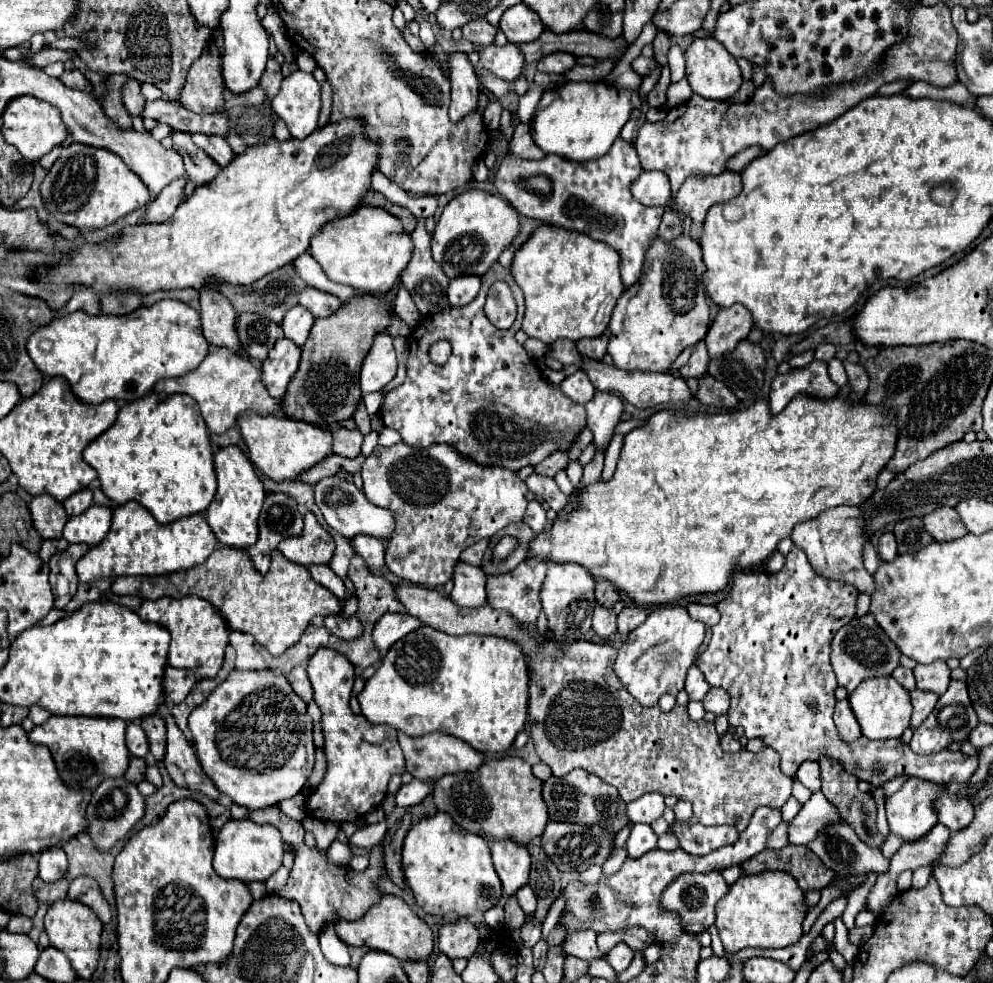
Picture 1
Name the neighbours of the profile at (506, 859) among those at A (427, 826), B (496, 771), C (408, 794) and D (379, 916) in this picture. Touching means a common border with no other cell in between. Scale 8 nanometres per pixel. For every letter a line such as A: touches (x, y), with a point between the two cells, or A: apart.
A: touches (495, 869)
B: touches (511, 839)
C: apart
D: apart

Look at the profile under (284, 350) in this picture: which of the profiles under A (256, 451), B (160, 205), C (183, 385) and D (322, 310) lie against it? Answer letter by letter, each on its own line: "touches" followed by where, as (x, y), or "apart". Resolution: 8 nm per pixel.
A: apart
B: apart
C: touches (265, 386)
D: apart

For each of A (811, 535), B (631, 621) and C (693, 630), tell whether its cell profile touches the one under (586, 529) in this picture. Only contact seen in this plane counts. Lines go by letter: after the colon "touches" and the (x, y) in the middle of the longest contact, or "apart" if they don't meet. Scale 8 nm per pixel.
A: touches (822, 512)
B: touches (641, 605)
C: touches (661, 603)

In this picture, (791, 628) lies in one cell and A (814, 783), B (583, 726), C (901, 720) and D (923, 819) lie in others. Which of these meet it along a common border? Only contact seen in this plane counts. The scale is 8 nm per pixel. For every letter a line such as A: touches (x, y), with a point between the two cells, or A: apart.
A: touches (802, 763)
B: touches (779, 761)
C: touches (879, 739)
D: touches (926, 779)

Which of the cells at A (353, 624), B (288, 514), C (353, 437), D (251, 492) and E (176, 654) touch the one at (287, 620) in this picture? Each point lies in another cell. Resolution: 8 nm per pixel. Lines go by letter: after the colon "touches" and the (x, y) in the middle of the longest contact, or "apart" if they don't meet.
A: touches (332, 613)
B: touches (253, 564)
C: apart
D: touches (231, 546)
E: touches (196, 596)

